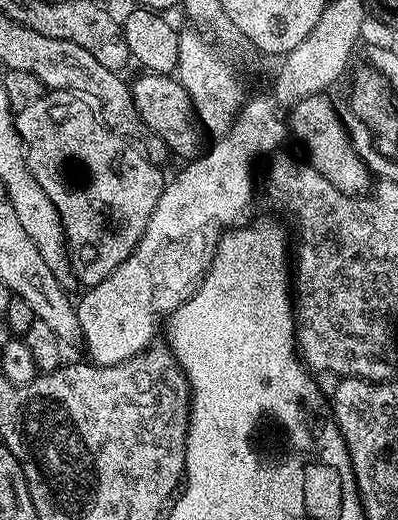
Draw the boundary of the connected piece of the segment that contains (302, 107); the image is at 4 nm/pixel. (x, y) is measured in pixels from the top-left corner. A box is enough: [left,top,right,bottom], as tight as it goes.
[288,93,372,194]

